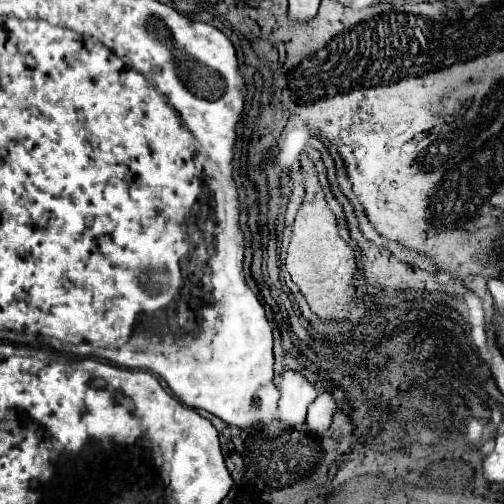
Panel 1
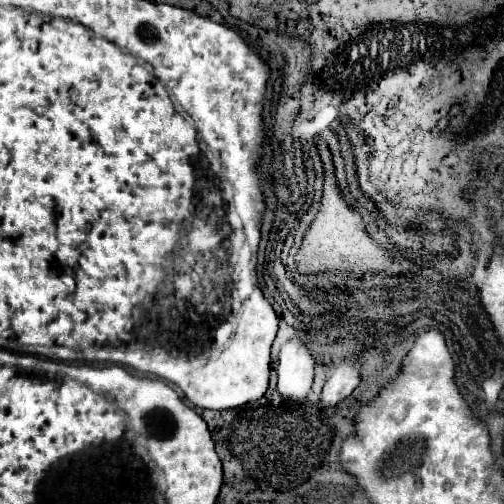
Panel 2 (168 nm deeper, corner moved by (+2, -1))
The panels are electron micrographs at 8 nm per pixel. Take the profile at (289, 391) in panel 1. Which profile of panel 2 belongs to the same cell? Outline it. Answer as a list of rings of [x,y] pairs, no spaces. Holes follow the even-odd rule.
[[[299,336],[287,340],[279,352],[279,394],[289,402],[307,402],[313,384],[313,354]]]

